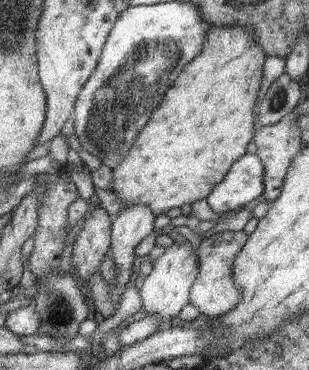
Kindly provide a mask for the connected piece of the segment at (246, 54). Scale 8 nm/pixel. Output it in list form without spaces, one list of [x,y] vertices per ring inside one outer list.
[[[211,24],[208,27],[208,35],[206,41],[204,41],[204,47],[200,51],[200,55],[196,56],[183,71],[183,74],[176,79],[176,82],[168,90],[168,99],[164,99],[164,103],[160,103],[160,111],[156,111],[156,119],[152,115],[151,121],[144,126],[140,135],[136,136],[136,143],[132,146],[131,152],[128,153],[119,165],[117,165],[113,171],[113,182],[110,191],[114,192],[122,201],[123,206],[131,206],[134,204],[146,204],[156,215],[164,213],[168,209],[173,207],[181,207],[185,203],[192,204],[196,200],[204,199],[214,189],[217,183],[223,181],[228,173],[228,167],[234,165],[236,161],[243,158],[246,153],[246,145],[252,141],[254,137],[254,105],[256,105],[256,99],[258,99],[258,91],[262,86],[262,66],[264,66],[265,58],[263,47],[260,47],[259,43],[256,43],[256,35],[252,33],[250,27],[240,27],[240,25],[232,25],[232,27],[216,27]]]

